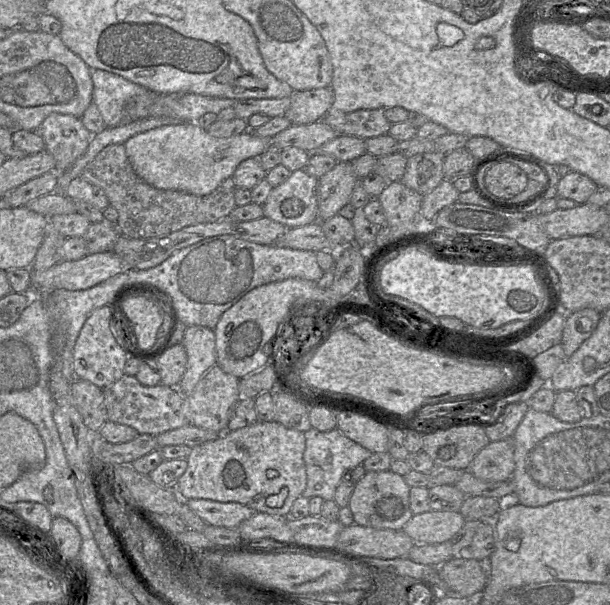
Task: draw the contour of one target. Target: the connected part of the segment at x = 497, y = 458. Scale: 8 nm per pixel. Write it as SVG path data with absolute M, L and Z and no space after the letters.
M513 439L490 442L474 457L466 471L484 481L505 481L515 469Z

